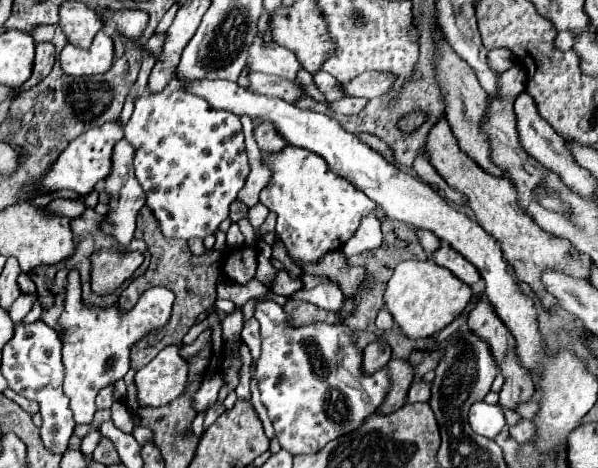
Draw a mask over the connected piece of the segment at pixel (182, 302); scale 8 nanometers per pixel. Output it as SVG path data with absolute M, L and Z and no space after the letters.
M146 205L142 207L142 211L138 215L136 237L146 241L146 245L152 253L152 261L150 261L150 267L146 269L146 273L132 279L132 283L122 291L122 295L118 299L118 307L122 311L134 307L138 303L138 297L146 289L150 289L150 285L162 285L162 287L170 289L176 297L174 299L174 313L170 315L170 321L166 323L166 329L158 331L158 333L150 333L150 337L144 337L134 347L134 353L130 355L132 367L140 369L148 361L152 361L152 357L160 349L164 349L166 345L182 347L182 337L196 323L198 315L214 305L214 301L216 301L216 281L218 281L218 275L220 275L220 253L218 251L208 251L204 255L192 255L192 253L188 253L186 241L170 241L170 239L162 237L162 231L158 229L158 221L154 221L154 213L150 213L150 207L146 207Z

